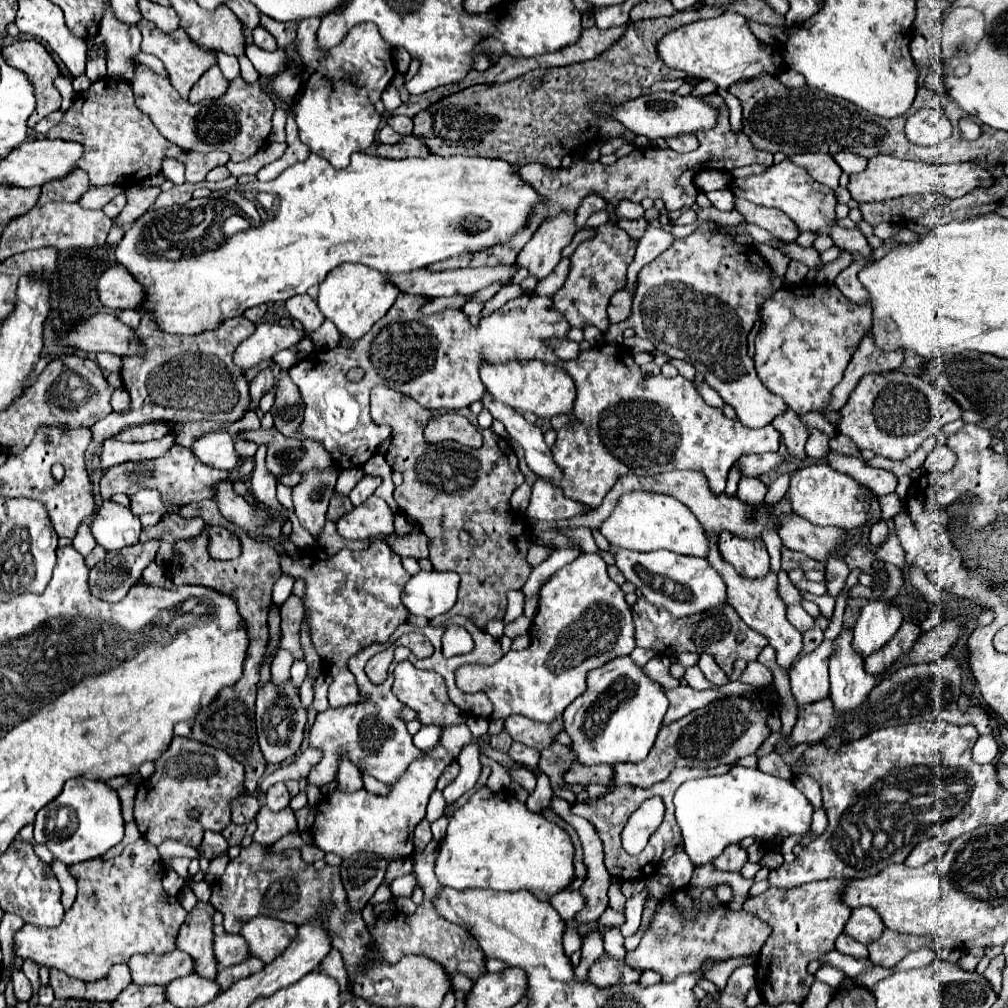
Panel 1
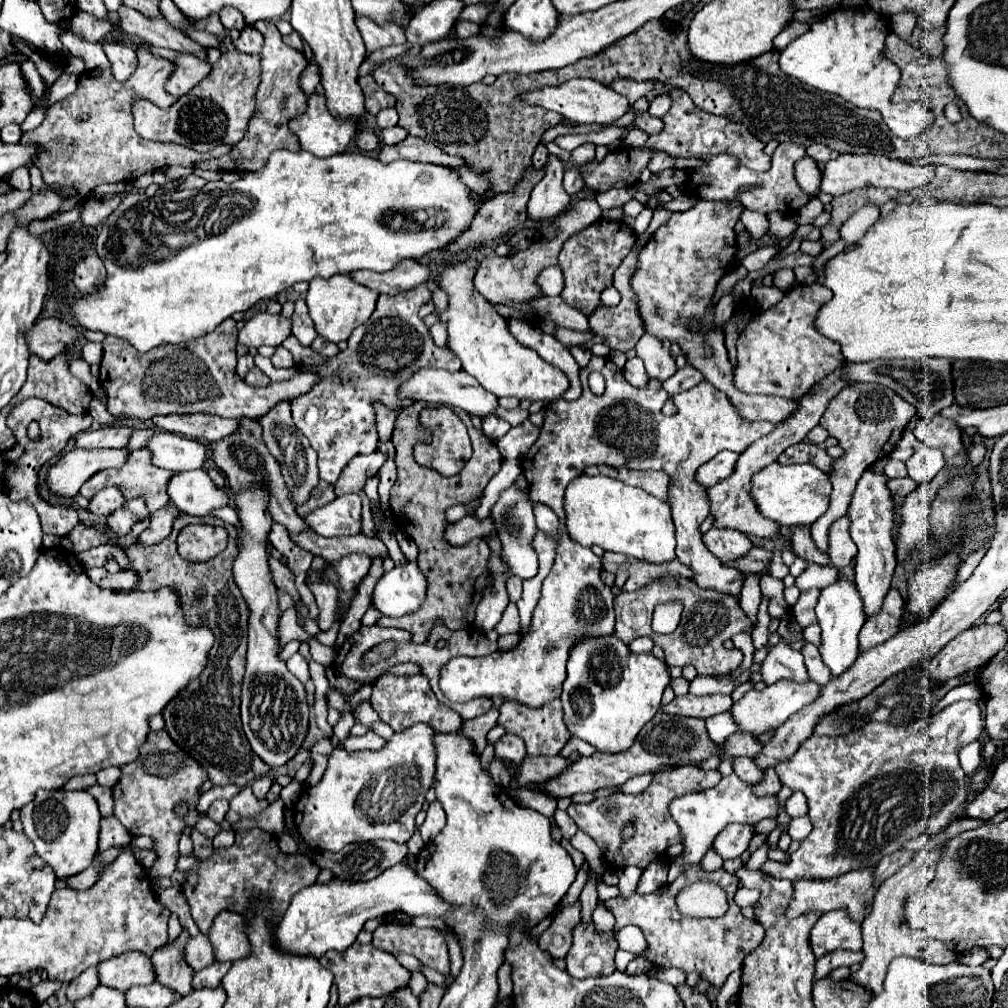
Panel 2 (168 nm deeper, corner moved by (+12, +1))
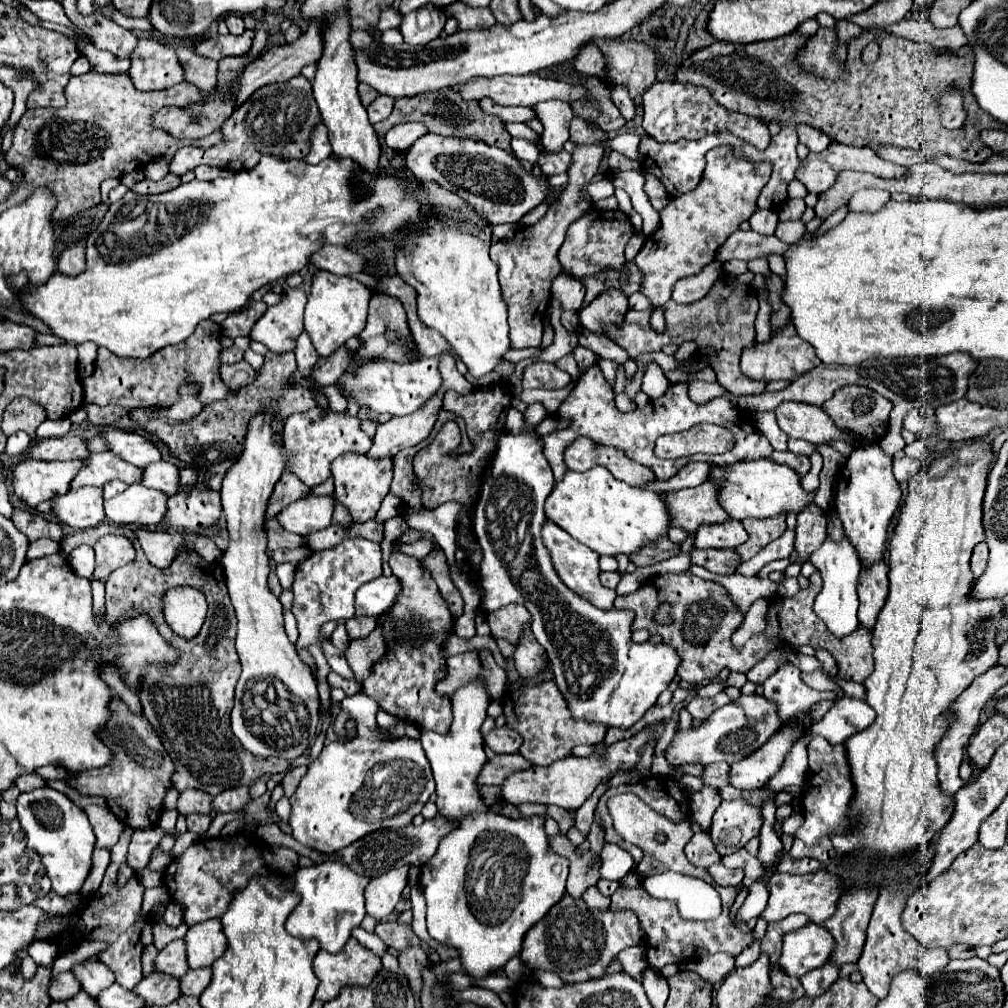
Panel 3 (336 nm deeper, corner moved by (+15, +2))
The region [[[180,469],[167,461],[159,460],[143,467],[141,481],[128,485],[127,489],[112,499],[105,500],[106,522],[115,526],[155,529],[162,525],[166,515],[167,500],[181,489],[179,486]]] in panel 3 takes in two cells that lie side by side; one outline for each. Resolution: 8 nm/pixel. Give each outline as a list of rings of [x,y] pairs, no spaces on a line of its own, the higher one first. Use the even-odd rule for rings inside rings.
[[[159,460],[143,467],[140,485],[173,496],[181,489],[180,469],[167,461]]]
[[[140,482],[128,485],[120,495],[103,502],[105,521],[115,526],[159,528],[168,499],[162,491],[148,489]]]

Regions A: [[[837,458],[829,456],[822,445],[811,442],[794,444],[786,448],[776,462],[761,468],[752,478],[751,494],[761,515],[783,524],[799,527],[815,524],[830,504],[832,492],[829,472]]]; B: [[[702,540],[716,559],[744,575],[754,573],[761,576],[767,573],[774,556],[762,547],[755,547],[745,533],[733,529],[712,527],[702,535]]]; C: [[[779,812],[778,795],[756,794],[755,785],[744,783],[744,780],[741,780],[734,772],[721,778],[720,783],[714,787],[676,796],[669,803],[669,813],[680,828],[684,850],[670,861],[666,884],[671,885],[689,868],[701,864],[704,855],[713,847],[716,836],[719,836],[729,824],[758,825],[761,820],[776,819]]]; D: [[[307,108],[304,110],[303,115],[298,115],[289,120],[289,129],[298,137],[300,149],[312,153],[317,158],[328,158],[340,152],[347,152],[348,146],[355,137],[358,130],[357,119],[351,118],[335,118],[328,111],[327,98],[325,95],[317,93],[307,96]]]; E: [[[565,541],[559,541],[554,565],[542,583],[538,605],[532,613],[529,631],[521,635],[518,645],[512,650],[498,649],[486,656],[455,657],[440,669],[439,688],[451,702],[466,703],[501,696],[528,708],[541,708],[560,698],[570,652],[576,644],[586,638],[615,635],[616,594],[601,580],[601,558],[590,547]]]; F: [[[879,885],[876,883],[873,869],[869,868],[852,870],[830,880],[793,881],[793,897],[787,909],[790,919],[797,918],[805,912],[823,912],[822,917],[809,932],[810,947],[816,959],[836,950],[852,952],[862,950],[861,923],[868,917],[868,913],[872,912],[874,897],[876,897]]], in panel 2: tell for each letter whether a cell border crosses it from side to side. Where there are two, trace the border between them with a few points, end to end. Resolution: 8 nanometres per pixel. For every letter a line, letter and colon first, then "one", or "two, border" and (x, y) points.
A: two, border (776, 462), (780, 464), (811, 462), (828, 473)
B: two, border (754, 547), (740, 556), (727, 565)
C: one
D: one
E: one
F: two, border (823, 913), (831, 909), (844, 910), (850, 918), (860, 923)

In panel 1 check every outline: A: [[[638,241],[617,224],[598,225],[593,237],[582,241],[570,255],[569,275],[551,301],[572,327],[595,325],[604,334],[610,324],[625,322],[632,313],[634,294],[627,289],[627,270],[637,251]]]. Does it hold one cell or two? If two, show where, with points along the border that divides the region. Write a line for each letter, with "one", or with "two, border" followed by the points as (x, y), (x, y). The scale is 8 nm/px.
A: two, border (626, 289), (622, 288), (609, 299), (606, 307), (606, 316), (610, 323)

